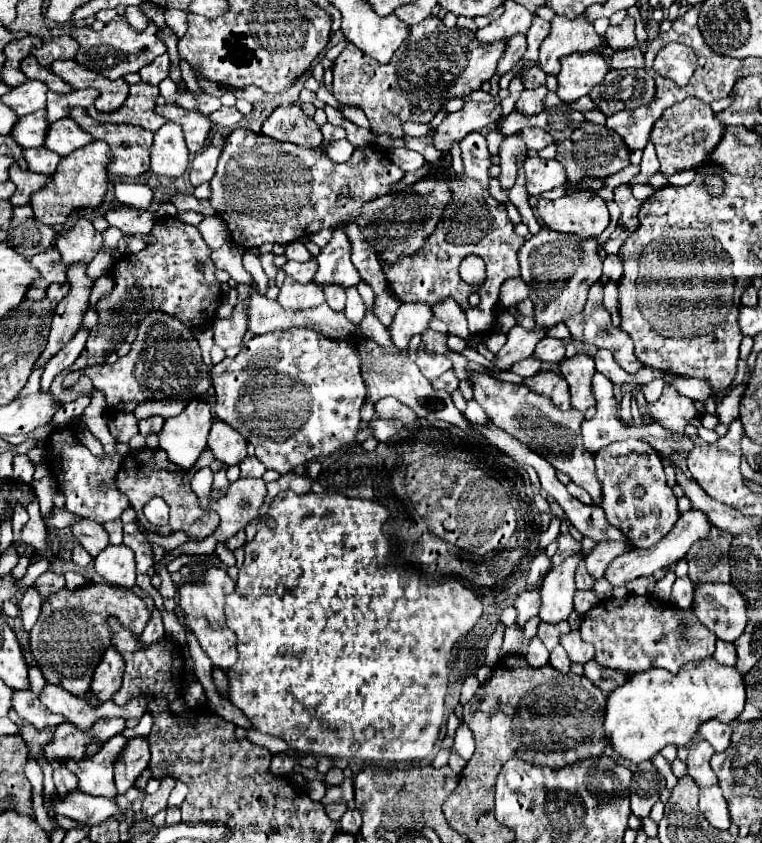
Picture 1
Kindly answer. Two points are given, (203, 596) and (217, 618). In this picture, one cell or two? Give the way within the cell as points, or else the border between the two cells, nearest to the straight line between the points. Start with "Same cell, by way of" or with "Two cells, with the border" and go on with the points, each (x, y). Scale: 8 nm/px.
Same cell, by way of (207, 607)

